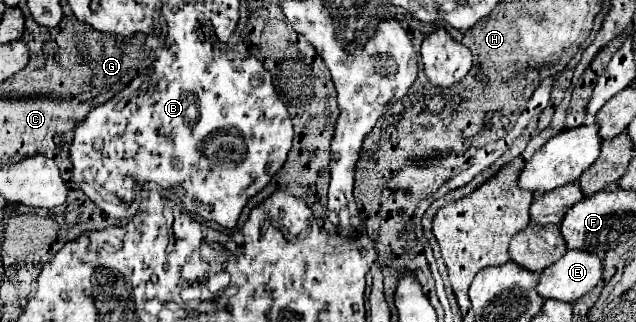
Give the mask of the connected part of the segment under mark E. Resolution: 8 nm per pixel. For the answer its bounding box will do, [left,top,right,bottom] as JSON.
[538,250,602,302]

